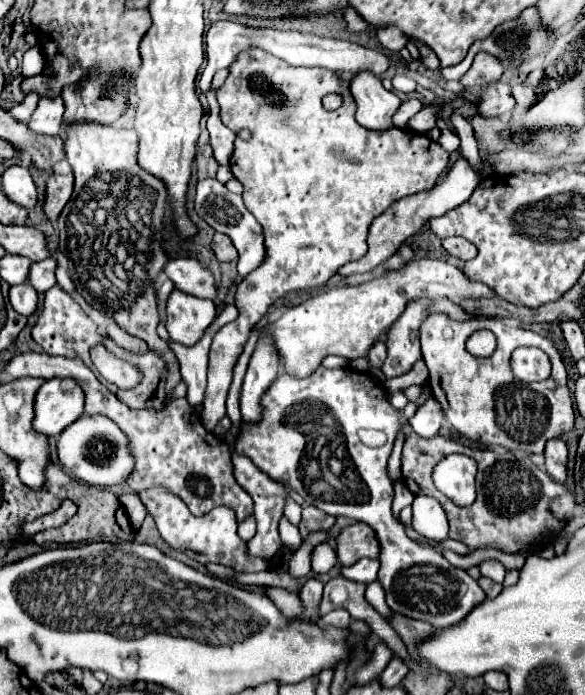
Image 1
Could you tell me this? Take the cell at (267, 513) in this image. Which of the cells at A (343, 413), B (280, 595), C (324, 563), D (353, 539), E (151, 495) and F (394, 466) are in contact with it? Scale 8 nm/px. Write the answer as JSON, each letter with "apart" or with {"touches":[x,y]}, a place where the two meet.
{"A":{"touches":[256,466]},"B":"apart","C":"apart","D":"apart","E":{"touches":[254,554]},"F":"apart"}

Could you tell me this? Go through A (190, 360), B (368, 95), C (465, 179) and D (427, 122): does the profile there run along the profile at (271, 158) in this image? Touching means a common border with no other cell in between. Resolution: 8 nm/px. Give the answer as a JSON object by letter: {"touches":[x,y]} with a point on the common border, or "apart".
{"A":{"touches":[209,350]},"B":{"touches":[356,112]},"C":{"touches":[379,215]},"D":{"touches":[419,132]}}

